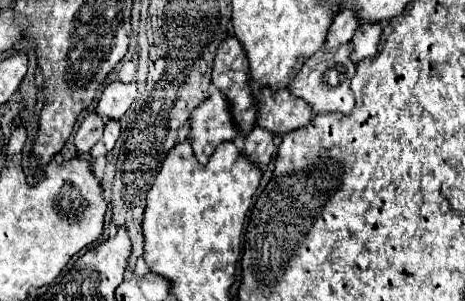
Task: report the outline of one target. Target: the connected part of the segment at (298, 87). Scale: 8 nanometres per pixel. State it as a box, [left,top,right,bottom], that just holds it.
[289,42,355,114]

